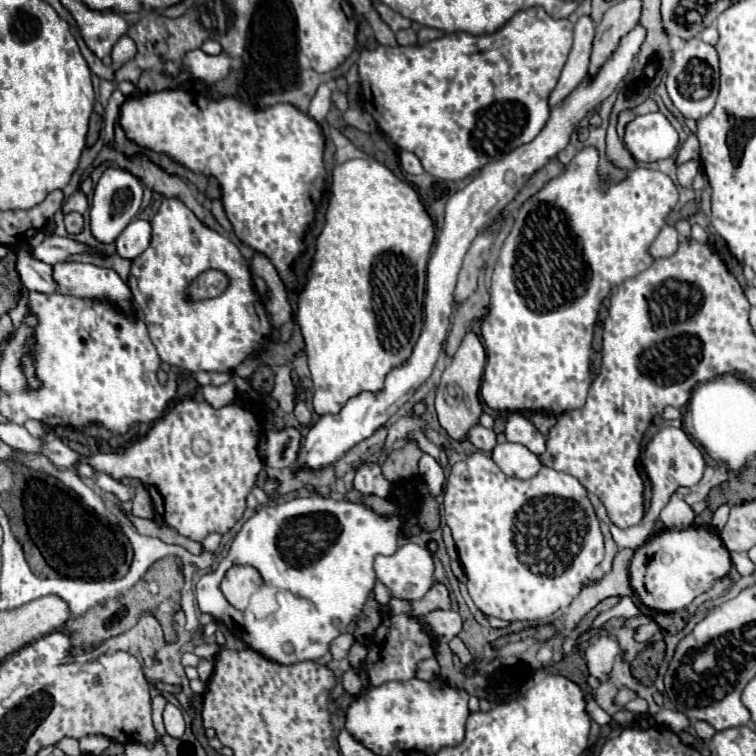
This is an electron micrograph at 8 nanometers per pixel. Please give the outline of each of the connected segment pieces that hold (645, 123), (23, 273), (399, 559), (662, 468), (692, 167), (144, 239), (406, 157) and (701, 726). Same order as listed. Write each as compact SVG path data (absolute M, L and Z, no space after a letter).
M662 112L642 114L626 124L624 146L636 162L658 162L676 152L678 132Z
M22 244L16 248L16 270L22 278L22 284L28 290L52 294L56 292L56 282L52 280L52 266L40 262L32 256L32 246Z
M404 544L392 556L378 556L374 562L378 582L382 582L392 598L420 600L434 586L434 562L426 548Z
M666 426L662 430L658 430L654 434L654 438L648 442L646 446L646 452L644 452L644 458L642 458L642 470L646 472L650 484L652 484L652 500L650 500L650 510L646 512L644 520L632 528L616 528L610 524L610 530L612 530L612 536L616 540L616 544L620 548L640 548L650 532L652 532L652 526L654 522L658 520L658 514L660 510L668 504L670 496L680 488L680 486L686 486L686 488L692 488L696 486L700 480L702 480L702 474L704 474L704 468L706 468L706 462L704 462L704 456L700 452L700 448L688 438L688 434L682 430L682 428L674 428L674 426Z
M696 160L680 164L678 166L678 184L684 186L684 188L692 188L692 180L694 180L696 172L698 172L698 162Z
M132 220L122 234L116 240L116 250L122 258L136 258L138 254L142 254L148 244L150 244L150 236L152 236L152 228L148 220Z
M402 152L402 154L400 154L400 166L402 166L402 170L404 170L406 174L418 176L418 174L424 172L420 160L418 160L414 154L410 154L410 152Z
M702 720L694 724L694 730L696 730L696 736L702 738L704 742L708 742L708 740L714 736L714 732L716 732L708 722L702 722Z

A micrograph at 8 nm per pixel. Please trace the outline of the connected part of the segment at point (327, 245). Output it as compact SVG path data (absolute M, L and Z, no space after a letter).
M372 158L346 160L346 162L334 166L324 226L316 238L316 252L312 256L310 268L306 270L306 282L304 282L302 290L298 292L298 310L296 310L296 322L298 322L304 342L306 342L306 358L308 358L308 366L310 366L312 382L314 382L314 410L316 410L316 414L336 414L346 404L348 398L360 394L362 390L370 390L370 392L382 390L386 374L392 368L396 368L408 360L408 356L412 354L412 348L422 332L422 324L424 324L422 302L424 302L424 284L426 284L426 262L428 262L428 256L432 250L432 242L434 242L434 224L432 224L430 216L426 214L416 190L408 182L402 182L384 164L380 164Z

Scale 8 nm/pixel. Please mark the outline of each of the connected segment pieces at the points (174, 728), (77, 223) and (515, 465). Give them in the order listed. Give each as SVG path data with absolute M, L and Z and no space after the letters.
M174 704L166 706L166 710L164 710L164 726L166 726L166 732L170 736L174 736L174 738L180 738L184 734L186 724L184 724L184 716L182 716L178 706L174 706Z
M78 212L66 214L66 230L68 230L70 234L80 234L80 232L82 232L82 226L84 226L82 214L78 214Z
M512 442L496 444L496 448L492 450L492 460L506 476L514 476L522 480L536 476L538 470L542 468L536 454L532 454L526 446Z

